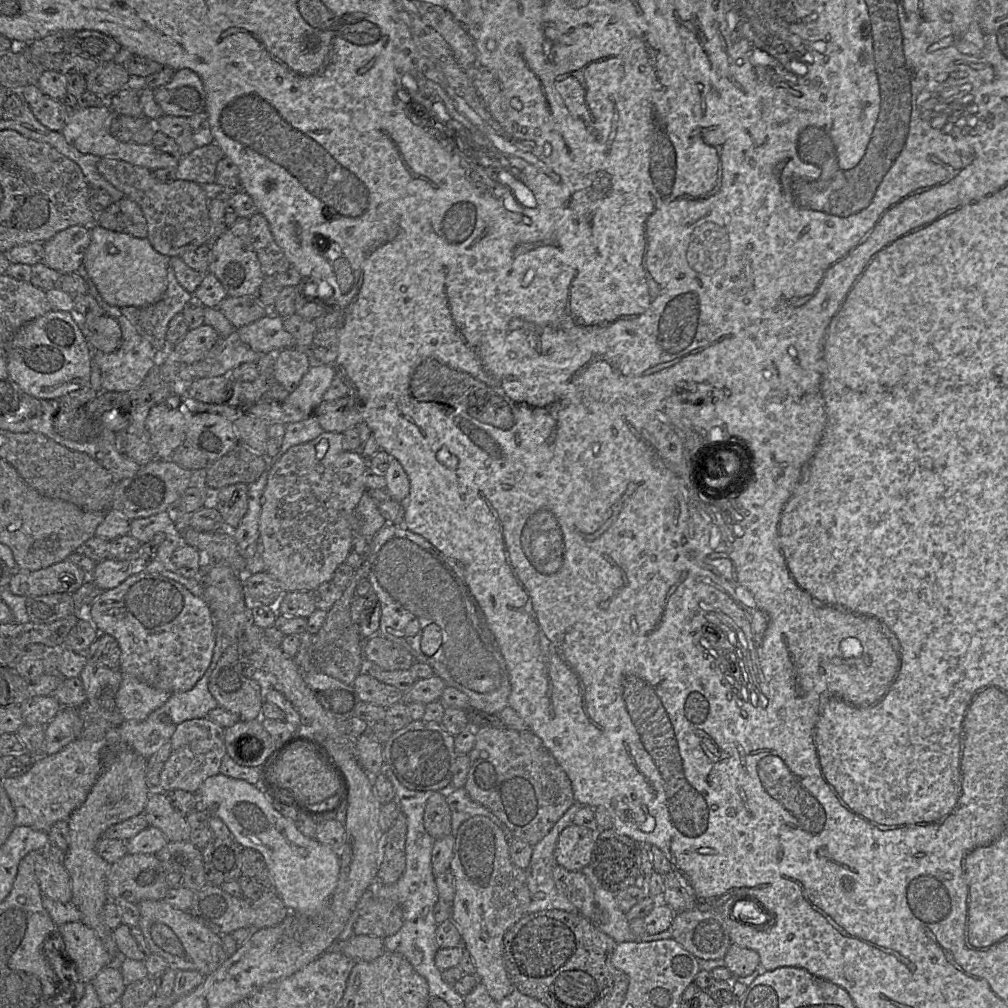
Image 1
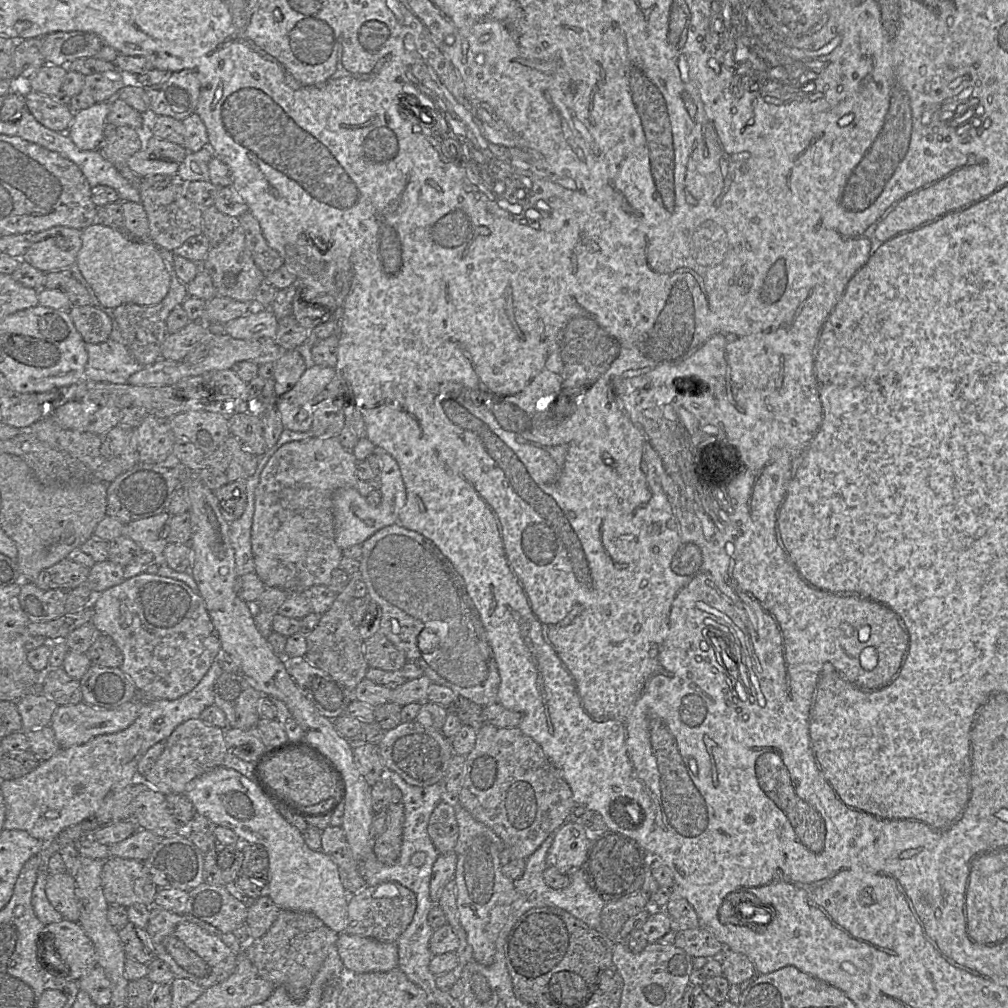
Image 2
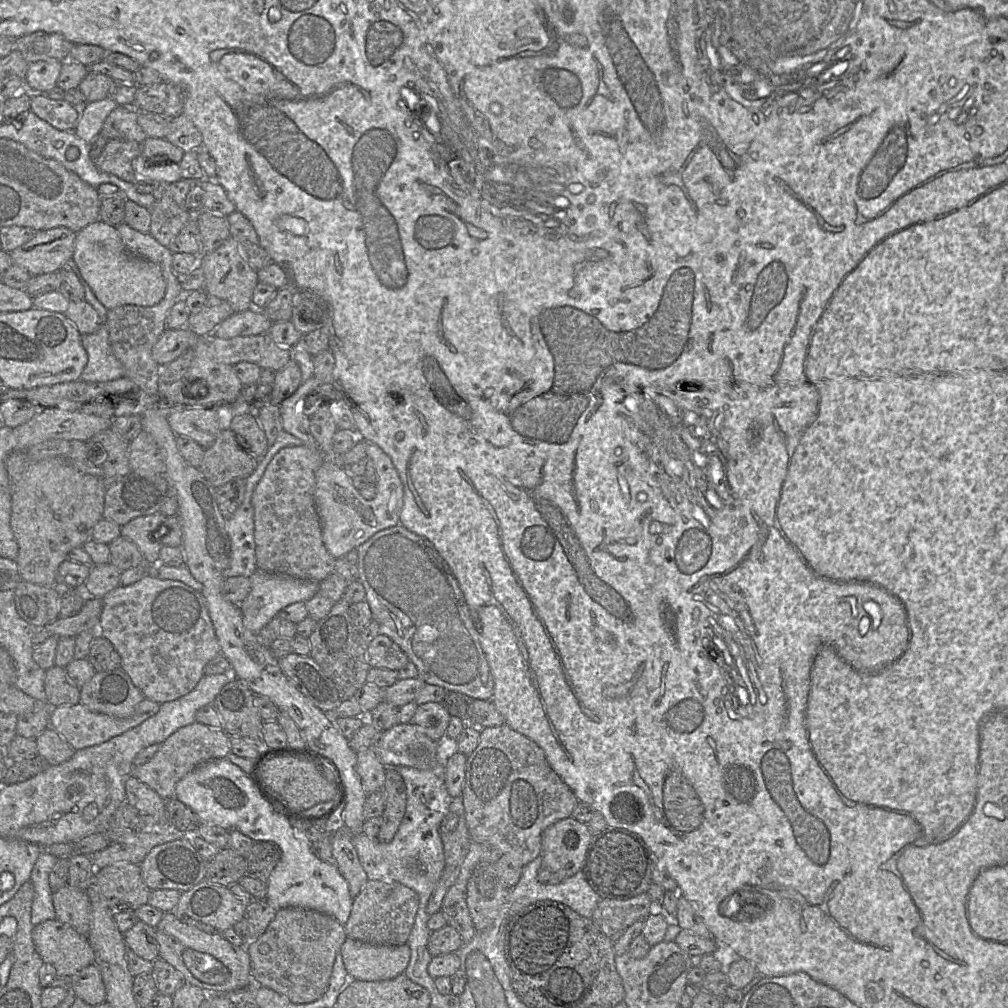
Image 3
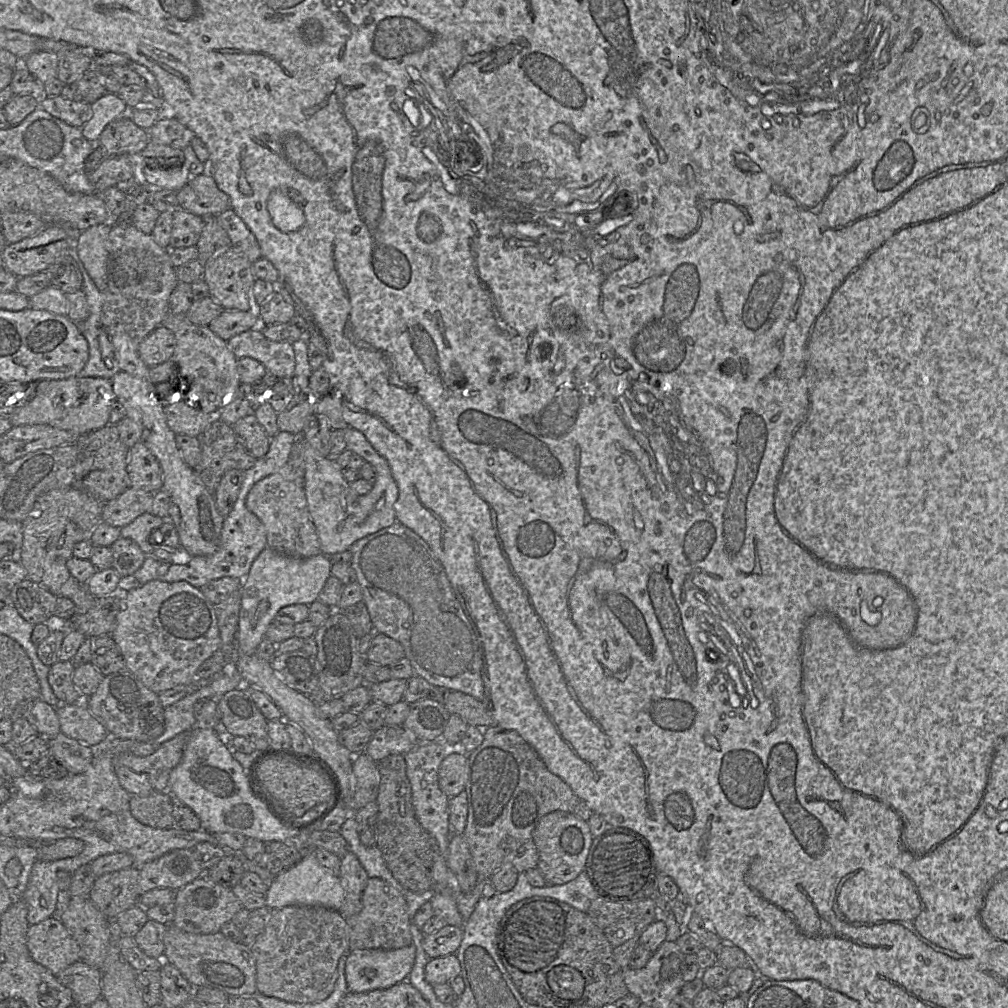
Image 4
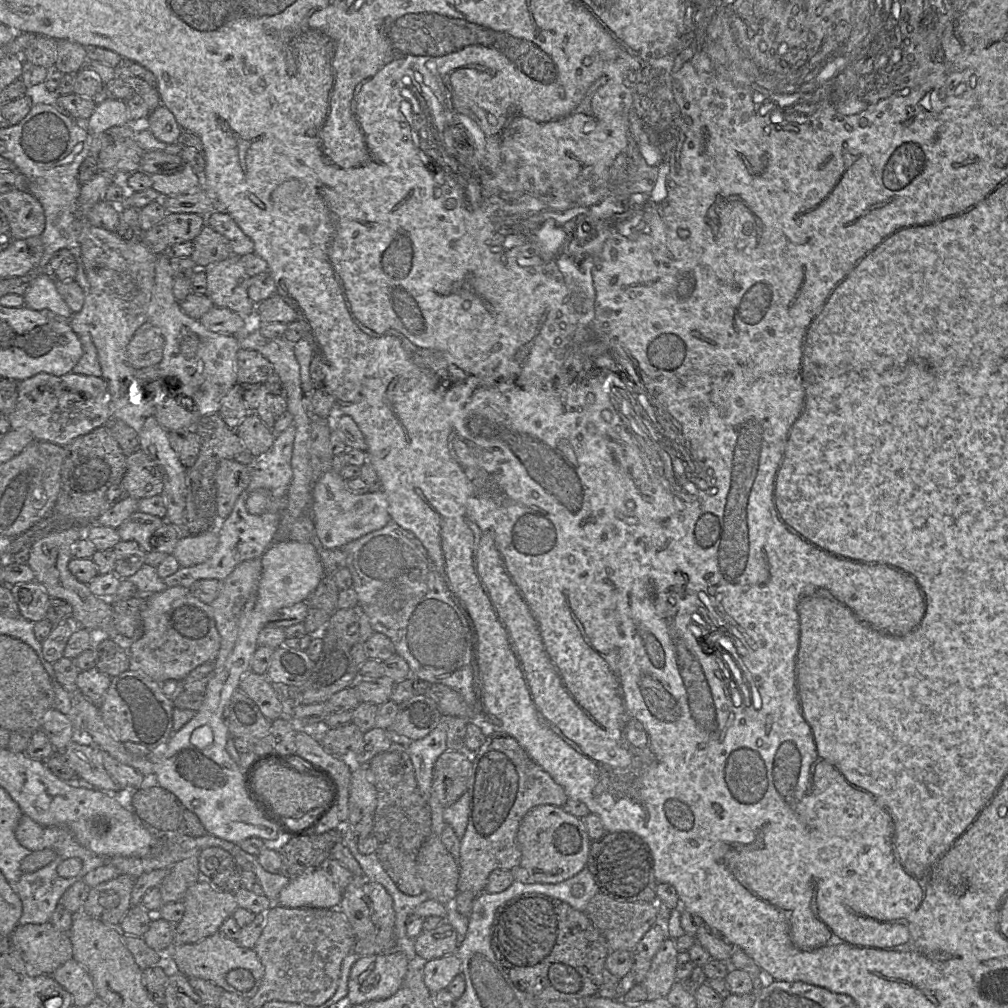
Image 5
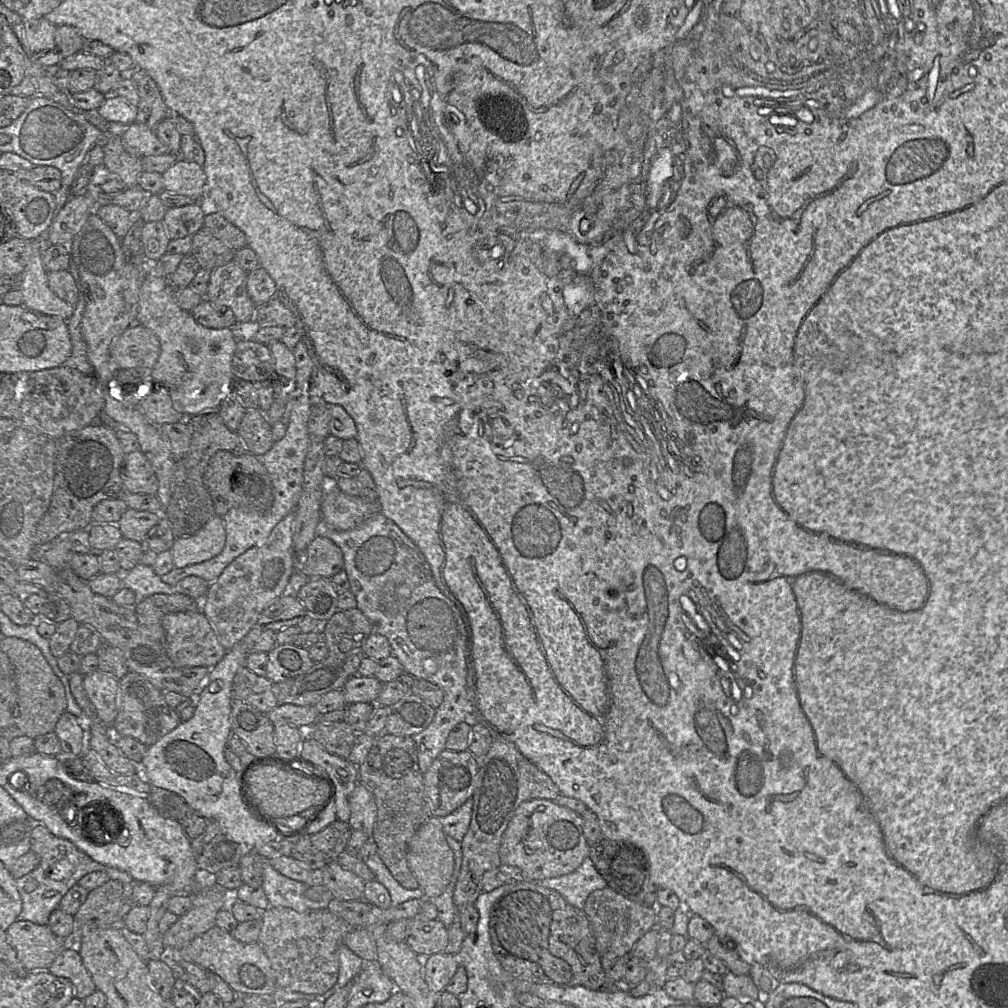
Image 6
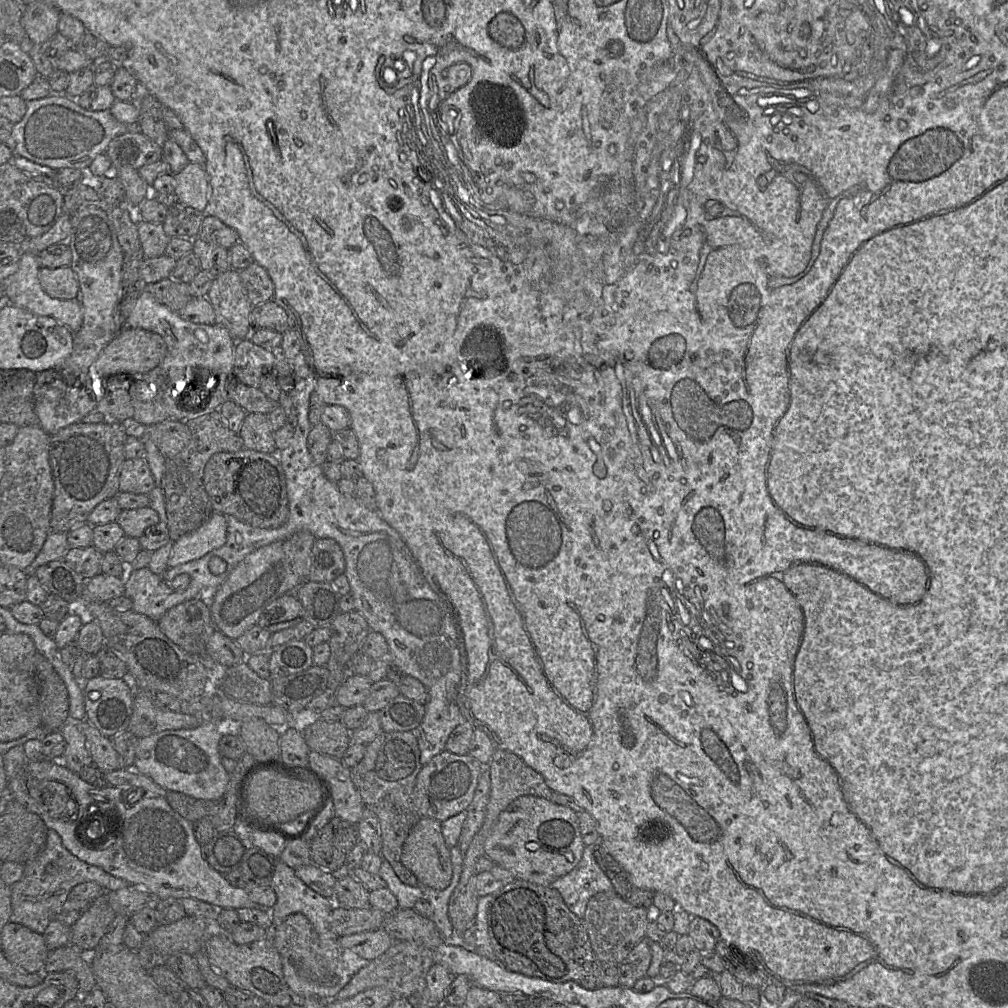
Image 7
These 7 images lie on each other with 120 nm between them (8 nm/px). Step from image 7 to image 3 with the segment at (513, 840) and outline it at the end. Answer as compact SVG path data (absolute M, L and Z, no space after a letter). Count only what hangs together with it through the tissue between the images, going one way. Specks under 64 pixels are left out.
M571 816L549 826L542 833L541 867L565 880L583 868L591 840L589 827Z

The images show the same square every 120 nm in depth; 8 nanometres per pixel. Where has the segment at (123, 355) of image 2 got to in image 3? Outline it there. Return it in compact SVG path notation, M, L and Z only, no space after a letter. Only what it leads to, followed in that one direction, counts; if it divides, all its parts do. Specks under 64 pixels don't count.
M88 283L82 284L85 292L85 301L98 313L101 324L92 334L81 336L83 347L88 354L88 362L81 373L80 381L110 382L126 377L126 371L115 357L109 343L106 309L96 298Z

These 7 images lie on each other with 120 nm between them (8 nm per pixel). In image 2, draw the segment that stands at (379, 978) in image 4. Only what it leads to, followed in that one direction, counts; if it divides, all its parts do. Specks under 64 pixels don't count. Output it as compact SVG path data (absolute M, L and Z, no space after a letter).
M342 932L336 947L346 973L386 972L398 967L396 943Z

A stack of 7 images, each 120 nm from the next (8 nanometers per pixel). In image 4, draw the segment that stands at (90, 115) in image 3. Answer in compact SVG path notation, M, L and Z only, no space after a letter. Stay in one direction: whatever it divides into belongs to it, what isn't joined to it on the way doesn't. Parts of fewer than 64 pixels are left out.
M109 92L90 105L92 116L81 128L84 138L90 142L98 142L104 128L130 110L117 94Z

